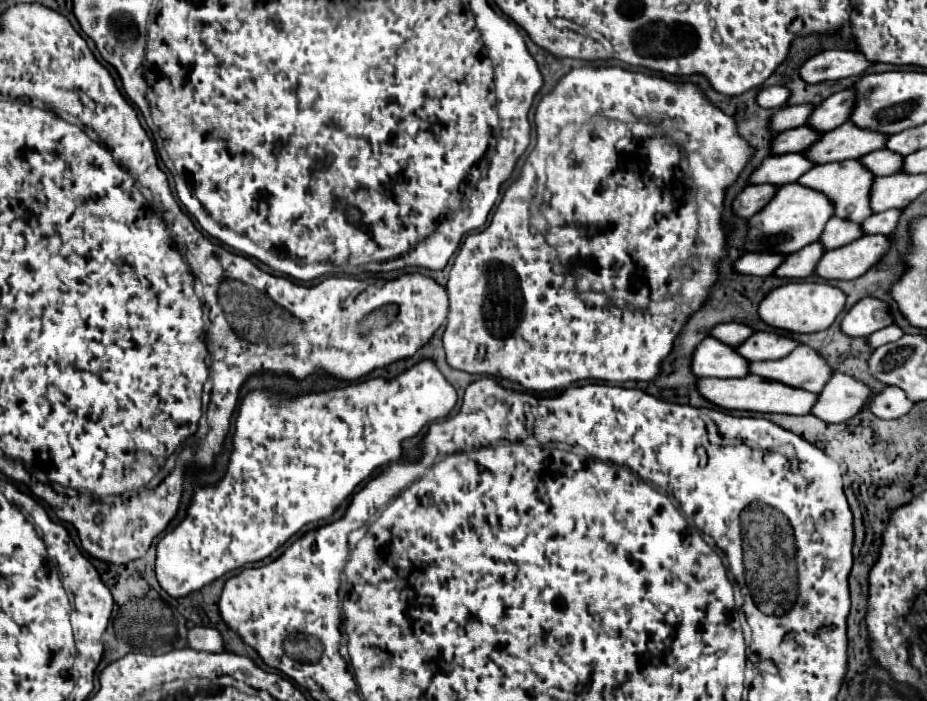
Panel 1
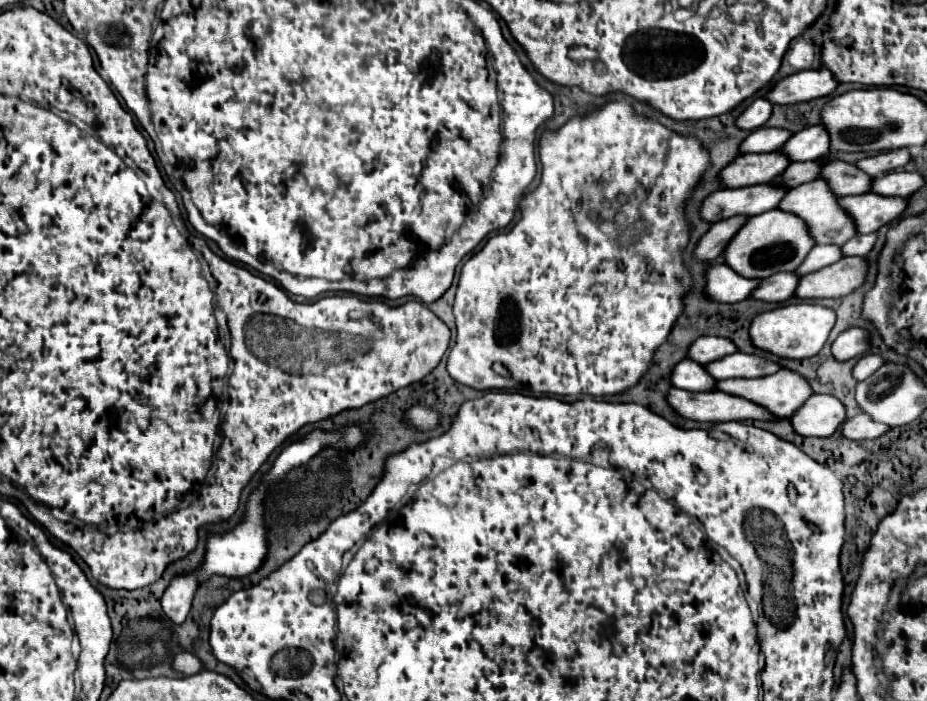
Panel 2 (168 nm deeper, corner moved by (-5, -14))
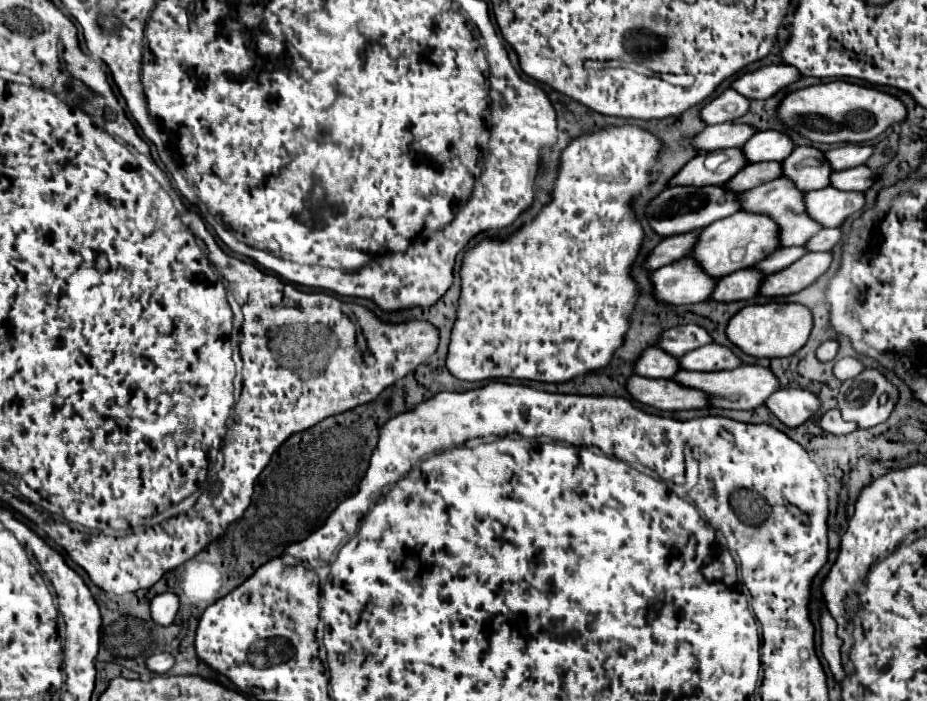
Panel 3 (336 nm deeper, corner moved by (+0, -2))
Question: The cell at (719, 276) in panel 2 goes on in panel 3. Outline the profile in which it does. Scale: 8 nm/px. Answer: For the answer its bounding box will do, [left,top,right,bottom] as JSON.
[650,258,716,306]

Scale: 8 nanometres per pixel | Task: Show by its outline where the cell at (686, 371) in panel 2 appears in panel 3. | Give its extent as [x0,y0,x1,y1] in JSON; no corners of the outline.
[634,346,678,378]

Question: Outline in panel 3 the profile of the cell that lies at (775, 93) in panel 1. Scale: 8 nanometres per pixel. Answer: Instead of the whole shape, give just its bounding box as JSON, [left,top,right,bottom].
[700,90,750,124]

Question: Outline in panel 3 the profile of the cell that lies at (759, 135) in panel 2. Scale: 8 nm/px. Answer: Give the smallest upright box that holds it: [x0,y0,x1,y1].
[694,122,756,154]

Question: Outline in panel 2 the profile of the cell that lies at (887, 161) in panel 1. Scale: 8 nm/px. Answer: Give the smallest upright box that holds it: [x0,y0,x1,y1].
[821,160,873,196]

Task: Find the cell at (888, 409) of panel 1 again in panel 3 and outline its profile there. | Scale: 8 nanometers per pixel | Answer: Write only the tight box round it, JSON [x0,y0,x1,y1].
[818,410,856,434]

